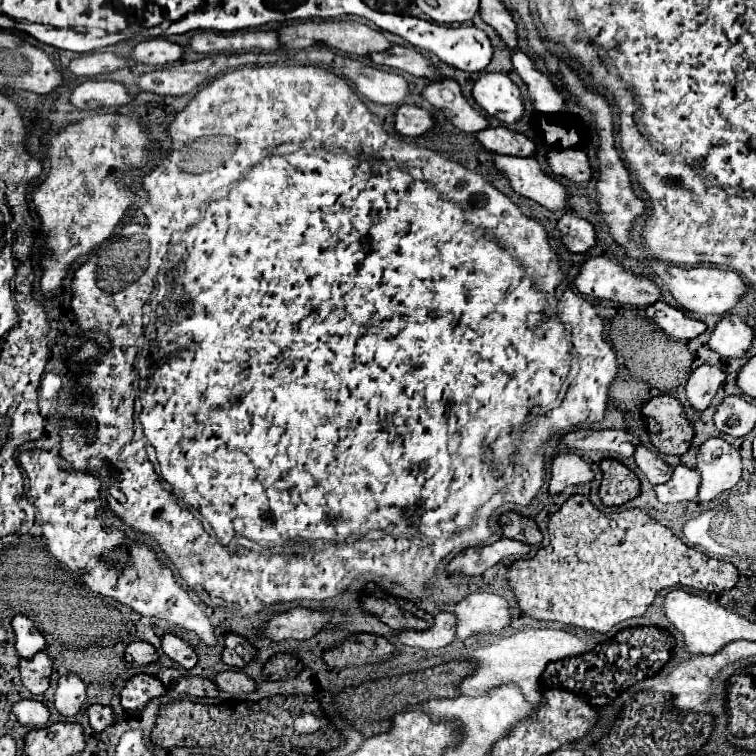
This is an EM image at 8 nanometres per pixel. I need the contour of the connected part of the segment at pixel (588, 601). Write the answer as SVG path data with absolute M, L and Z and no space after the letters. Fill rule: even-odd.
M583 494L569 496L551 516L549 536L549 546L539 548L529 560L513 562L507 570L507 584L521 612L535 620L553 620L609 632L617 622L641 616L663 588L683 586L723 592L733 588L739 578L731 562L709 558L689 548L669 528L655 522L639 508L603 514L591 506L589 498ZM613 544L617 546L617 554L611 552Z

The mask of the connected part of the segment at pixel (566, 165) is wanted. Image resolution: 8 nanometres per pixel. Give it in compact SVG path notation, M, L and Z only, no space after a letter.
M551 148L547 162L555 176L565 176L573 182L587 182L591 178L589 160L581 148Z

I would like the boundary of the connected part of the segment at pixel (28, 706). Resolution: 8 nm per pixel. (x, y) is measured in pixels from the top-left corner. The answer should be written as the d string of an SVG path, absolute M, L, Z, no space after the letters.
M23 698L17 704L13 704L13 716L21 722L21 724L29 724L33 728L45 726L45 722L49 720L49 710L33 698Z

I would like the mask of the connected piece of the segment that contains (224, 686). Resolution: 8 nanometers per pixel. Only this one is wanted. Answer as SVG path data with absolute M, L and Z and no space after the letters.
M239 670L219 672L213 682L219 690L225 690L225 692L251 692L251 690L255 690L255 682Z

